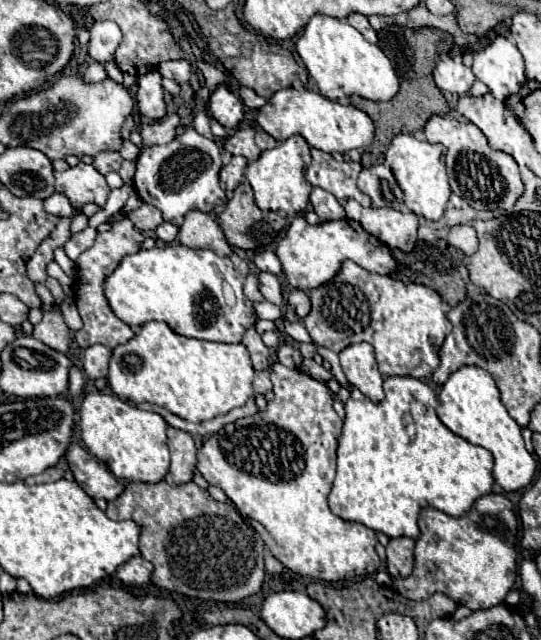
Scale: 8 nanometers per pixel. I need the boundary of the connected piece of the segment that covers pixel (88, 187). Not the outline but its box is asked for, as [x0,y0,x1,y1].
[56,162,110,204]

